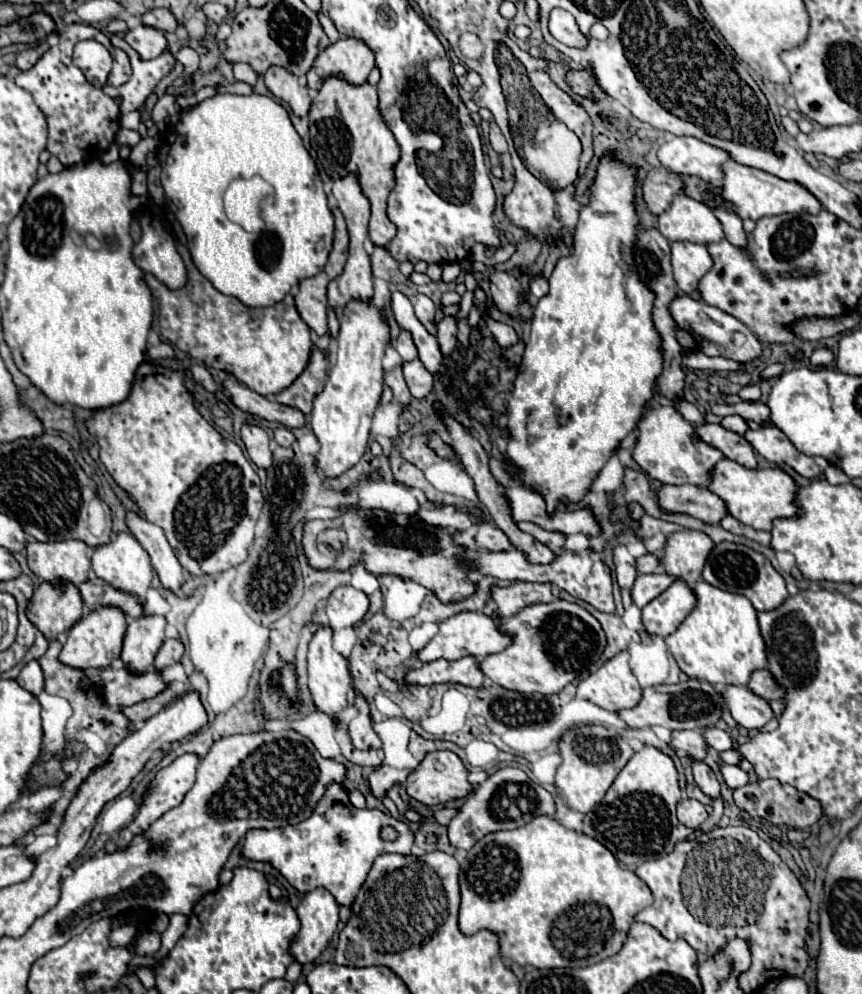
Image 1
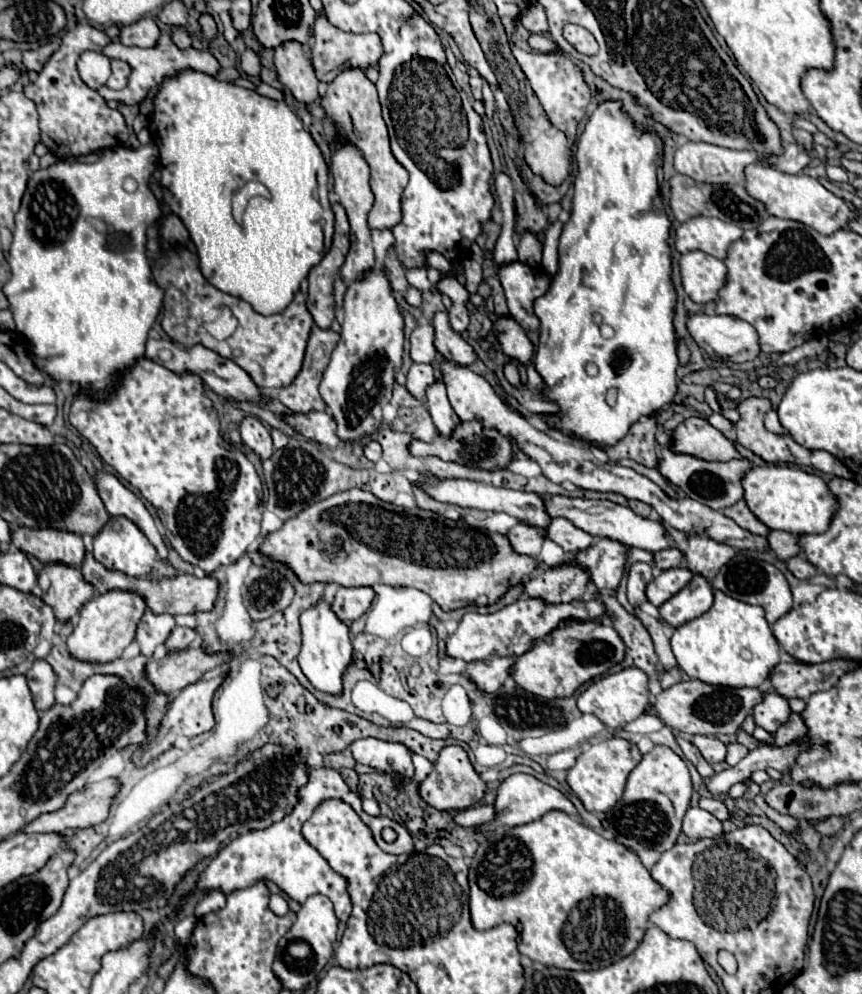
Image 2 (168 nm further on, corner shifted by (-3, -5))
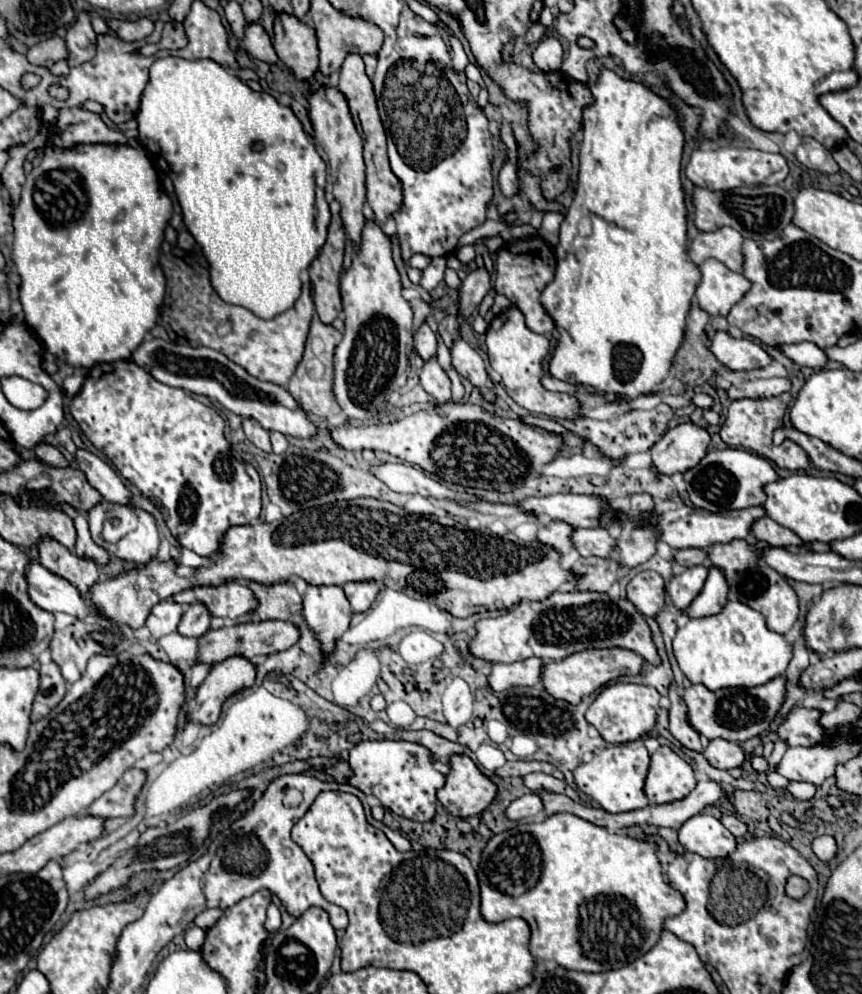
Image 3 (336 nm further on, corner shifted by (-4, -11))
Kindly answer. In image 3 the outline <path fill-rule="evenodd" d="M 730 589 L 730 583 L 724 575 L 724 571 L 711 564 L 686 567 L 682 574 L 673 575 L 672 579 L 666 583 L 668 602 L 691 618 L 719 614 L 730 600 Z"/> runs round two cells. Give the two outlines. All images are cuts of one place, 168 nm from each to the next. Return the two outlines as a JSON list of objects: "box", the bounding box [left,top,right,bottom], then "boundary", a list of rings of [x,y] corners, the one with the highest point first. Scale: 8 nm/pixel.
[{"box":[683,564,731,618],"boundary":[[[708,564],[709,574],[700,594],[696,596],[690,607],[683,611],[691,618],[701,618],[719,614],[729,601],[731,589],[724,571],[714,565]]]},{"box":[666,565,709,611],"boundary":[[[708,565],[686,567],[682,574],[673,575],[666,583],[668,602],[680,611],[690,607],[696,596],[702,591],[709,574]]]}]

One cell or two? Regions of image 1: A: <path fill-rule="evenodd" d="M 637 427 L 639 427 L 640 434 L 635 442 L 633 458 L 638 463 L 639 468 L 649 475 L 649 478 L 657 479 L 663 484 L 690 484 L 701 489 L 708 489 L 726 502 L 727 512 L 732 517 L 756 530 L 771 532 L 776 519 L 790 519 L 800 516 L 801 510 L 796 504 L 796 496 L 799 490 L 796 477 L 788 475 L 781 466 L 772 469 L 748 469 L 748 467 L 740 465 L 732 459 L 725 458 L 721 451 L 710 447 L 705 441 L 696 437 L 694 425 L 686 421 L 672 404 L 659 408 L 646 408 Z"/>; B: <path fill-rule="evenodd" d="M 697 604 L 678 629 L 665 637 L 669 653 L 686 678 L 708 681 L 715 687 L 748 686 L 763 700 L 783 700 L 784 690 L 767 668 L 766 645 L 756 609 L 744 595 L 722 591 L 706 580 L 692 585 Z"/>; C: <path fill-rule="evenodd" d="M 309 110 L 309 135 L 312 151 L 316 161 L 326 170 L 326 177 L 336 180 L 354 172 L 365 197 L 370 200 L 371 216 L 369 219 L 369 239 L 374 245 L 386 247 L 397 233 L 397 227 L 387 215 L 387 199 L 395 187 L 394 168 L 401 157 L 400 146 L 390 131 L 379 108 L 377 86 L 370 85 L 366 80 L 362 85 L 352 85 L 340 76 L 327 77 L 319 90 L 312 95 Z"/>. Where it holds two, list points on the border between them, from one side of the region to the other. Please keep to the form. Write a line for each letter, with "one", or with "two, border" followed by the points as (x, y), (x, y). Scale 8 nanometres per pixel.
A: two, border (725, 458), (722, 458), (713, 467), (708, 488)
B: two, border (766, 668), (755, 670), (749, 677), (748, 685)
C: one

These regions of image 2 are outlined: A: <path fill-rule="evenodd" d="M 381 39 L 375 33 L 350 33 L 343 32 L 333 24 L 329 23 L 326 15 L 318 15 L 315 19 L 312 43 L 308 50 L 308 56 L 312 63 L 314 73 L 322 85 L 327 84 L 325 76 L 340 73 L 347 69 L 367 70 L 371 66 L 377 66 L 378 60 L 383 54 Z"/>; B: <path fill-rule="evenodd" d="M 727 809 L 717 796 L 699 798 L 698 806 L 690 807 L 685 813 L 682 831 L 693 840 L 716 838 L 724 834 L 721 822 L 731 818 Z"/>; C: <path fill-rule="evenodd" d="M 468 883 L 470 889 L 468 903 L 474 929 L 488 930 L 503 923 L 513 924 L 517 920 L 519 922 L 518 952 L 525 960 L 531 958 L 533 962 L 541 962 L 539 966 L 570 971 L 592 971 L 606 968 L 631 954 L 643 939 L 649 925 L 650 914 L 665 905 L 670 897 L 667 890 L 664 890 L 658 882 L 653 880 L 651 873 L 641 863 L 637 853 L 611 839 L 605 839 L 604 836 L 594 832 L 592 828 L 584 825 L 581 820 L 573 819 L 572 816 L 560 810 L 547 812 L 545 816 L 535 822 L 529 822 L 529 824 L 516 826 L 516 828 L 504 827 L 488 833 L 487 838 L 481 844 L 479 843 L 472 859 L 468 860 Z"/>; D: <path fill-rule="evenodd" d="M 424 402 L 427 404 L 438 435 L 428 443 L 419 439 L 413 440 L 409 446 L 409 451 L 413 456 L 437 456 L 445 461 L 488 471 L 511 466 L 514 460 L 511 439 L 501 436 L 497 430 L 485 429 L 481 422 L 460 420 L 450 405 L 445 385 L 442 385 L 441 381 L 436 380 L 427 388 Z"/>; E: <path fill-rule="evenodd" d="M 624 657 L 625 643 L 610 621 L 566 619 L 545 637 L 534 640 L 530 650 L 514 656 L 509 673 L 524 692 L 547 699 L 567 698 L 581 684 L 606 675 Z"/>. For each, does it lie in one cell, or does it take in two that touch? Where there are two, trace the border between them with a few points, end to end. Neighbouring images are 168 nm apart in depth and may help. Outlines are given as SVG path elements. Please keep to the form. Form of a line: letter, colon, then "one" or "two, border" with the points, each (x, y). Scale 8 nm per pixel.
A: one
B: two, border (698, 806), (706, 809), (721, 821)
C: one
D: two, border (462, 421), (450, 436), (438, 434)
E: one

